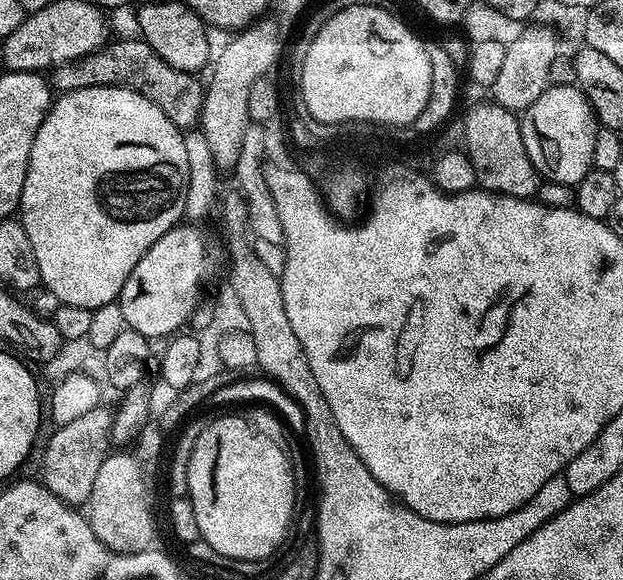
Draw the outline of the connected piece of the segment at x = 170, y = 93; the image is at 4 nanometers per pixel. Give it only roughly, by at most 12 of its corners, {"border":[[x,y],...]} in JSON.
{"border":[[140,37],[54,67],[58,92],[126,87],[196,128],[205,87]]}

